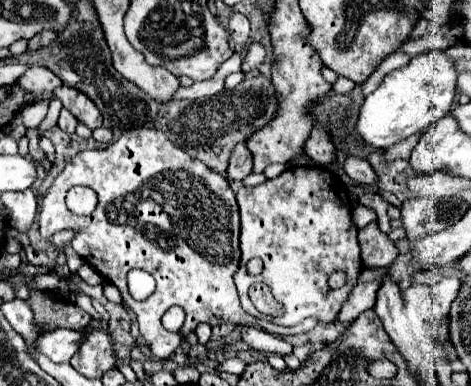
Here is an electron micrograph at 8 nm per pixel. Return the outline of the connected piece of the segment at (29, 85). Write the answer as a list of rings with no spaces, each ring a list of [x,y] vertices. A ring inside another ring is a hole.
[[[33,66],[33,68],[27,68],[27,72],[17,80],[17,84],[29,94],[45,94],[61,86],[61,80],[51,70],[43,66]]]

